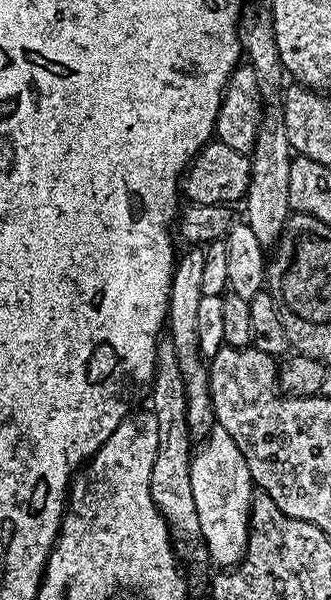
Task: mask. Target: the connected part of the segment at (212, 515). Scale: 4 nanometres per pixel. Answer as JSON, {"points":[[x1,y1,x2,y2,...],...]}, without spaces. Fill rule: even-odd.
{"points":[[212,429,200,446,203,447,194,451,191,460,191,483,193,500,197,504,197,520,201,520,201,536,212,563,215,561,219,568,234,568,243,561,247,552,253,497,251,473,245,464,245,456,241,456,241,448,233,444,233,436,229,436,229,432]]}

